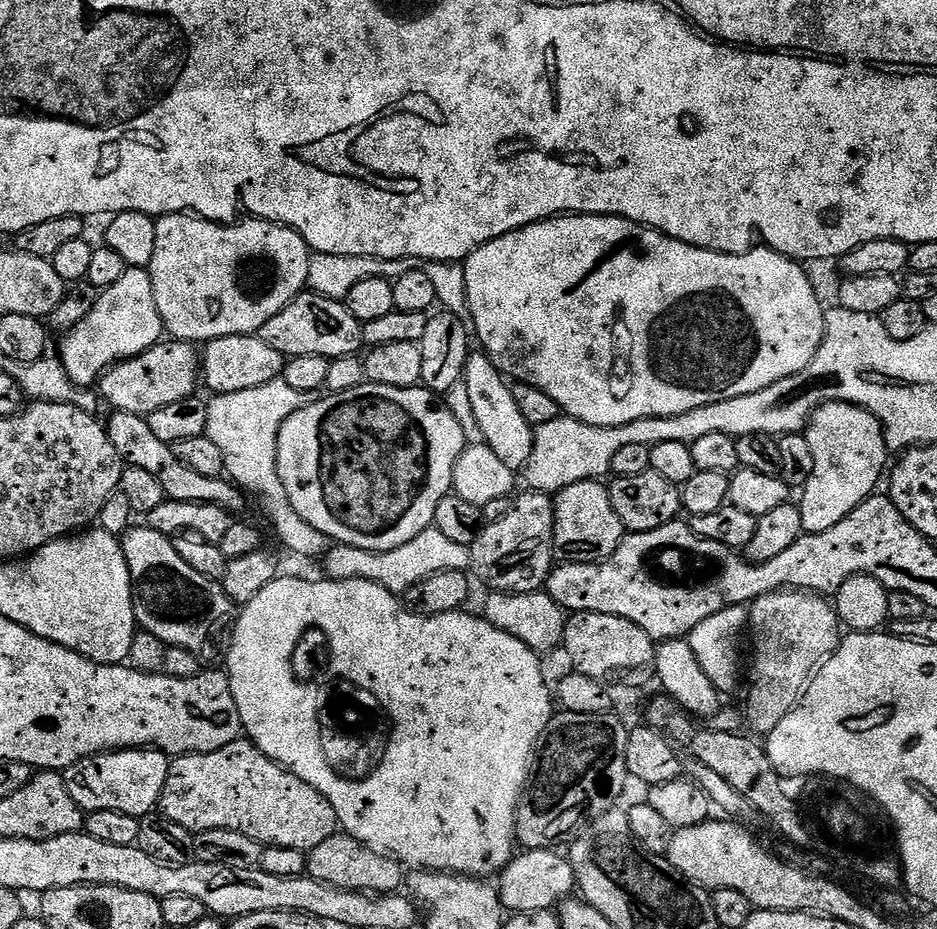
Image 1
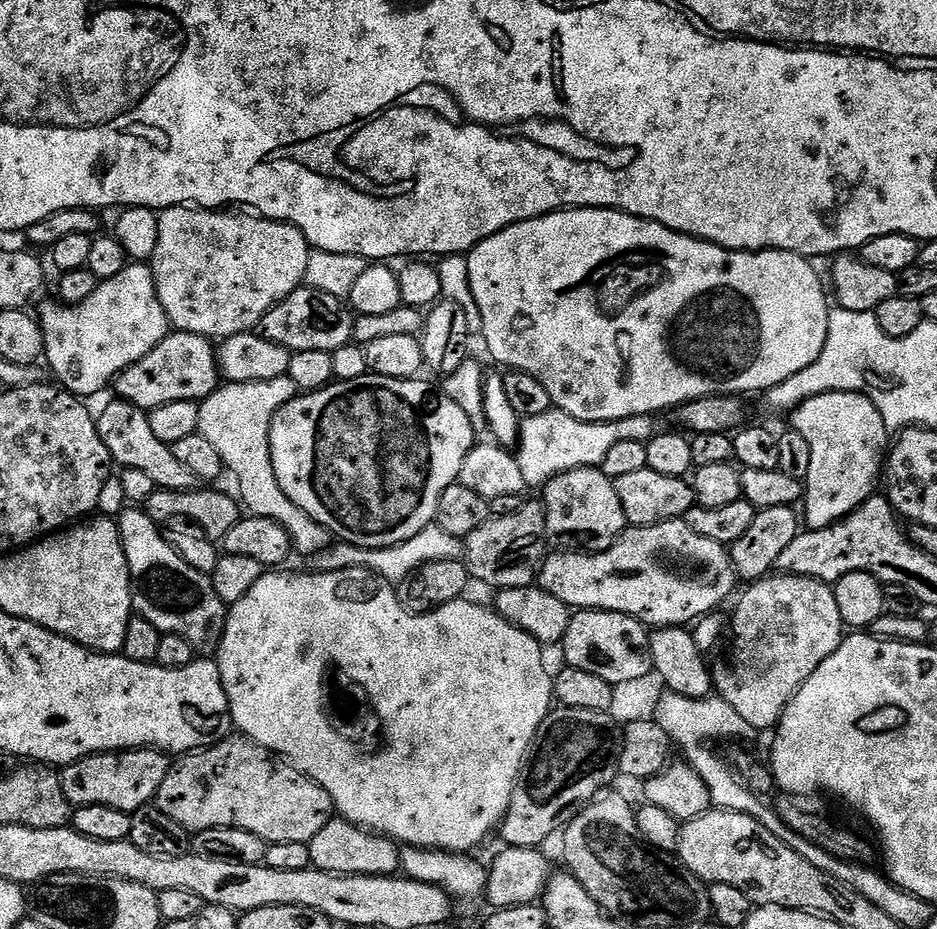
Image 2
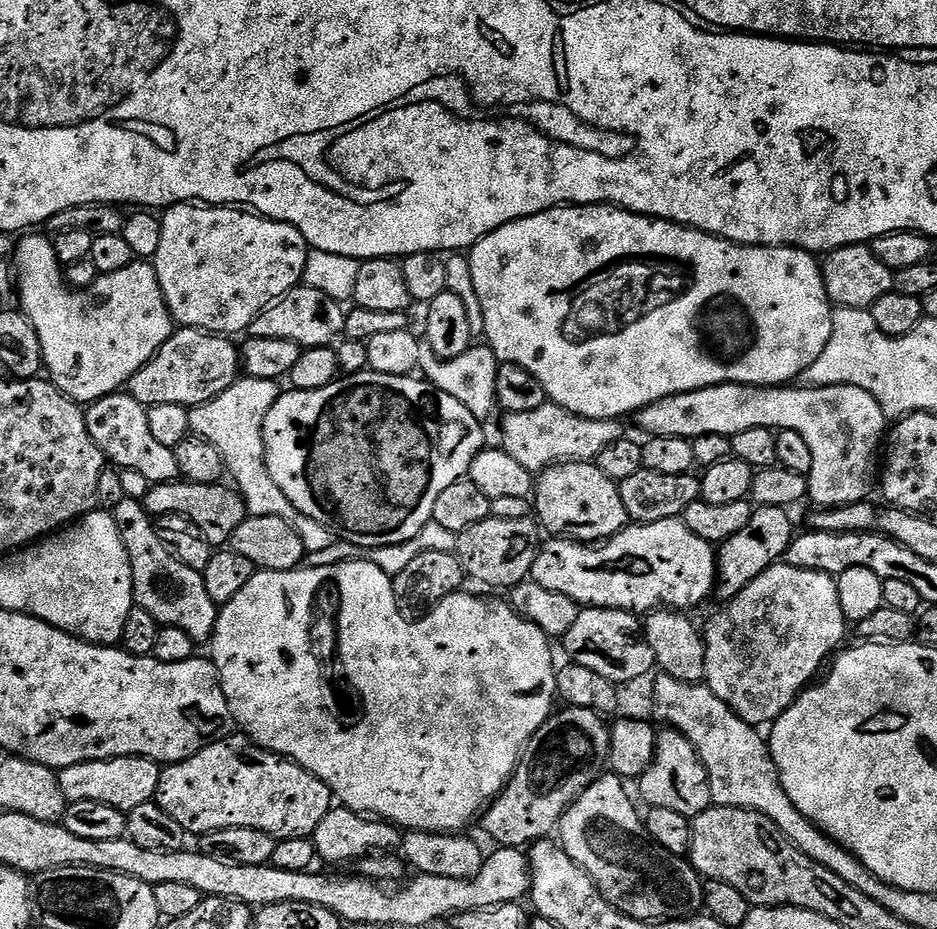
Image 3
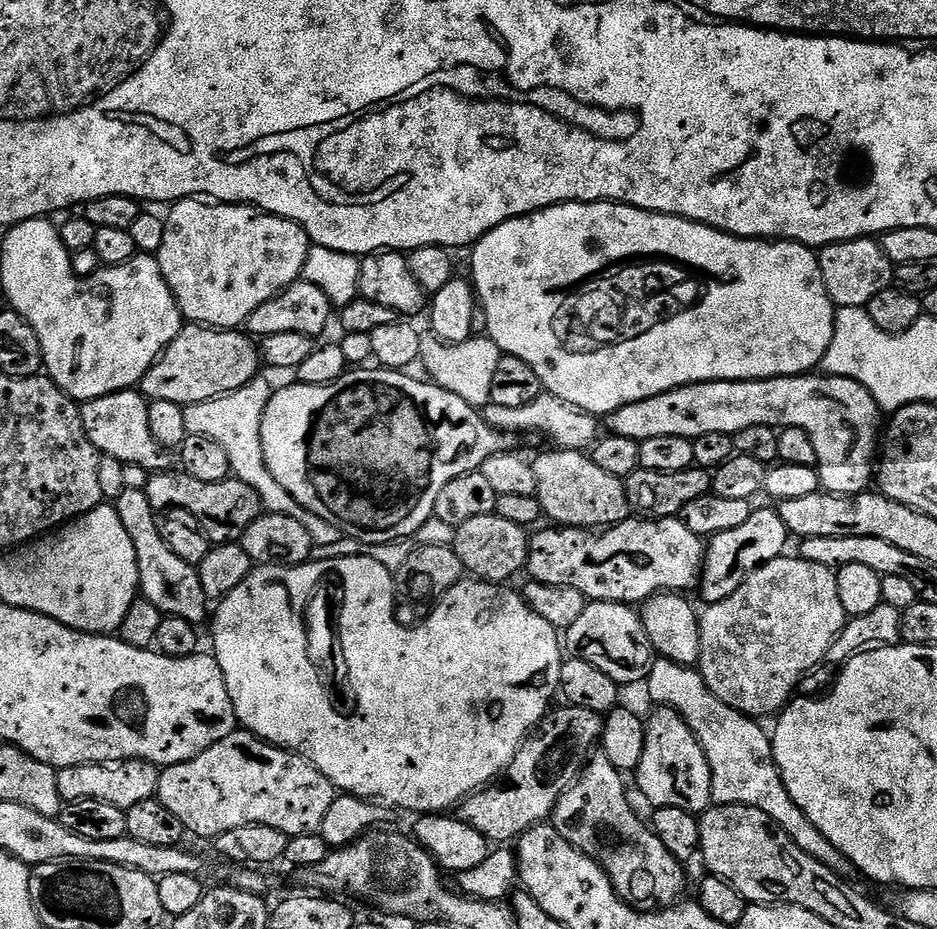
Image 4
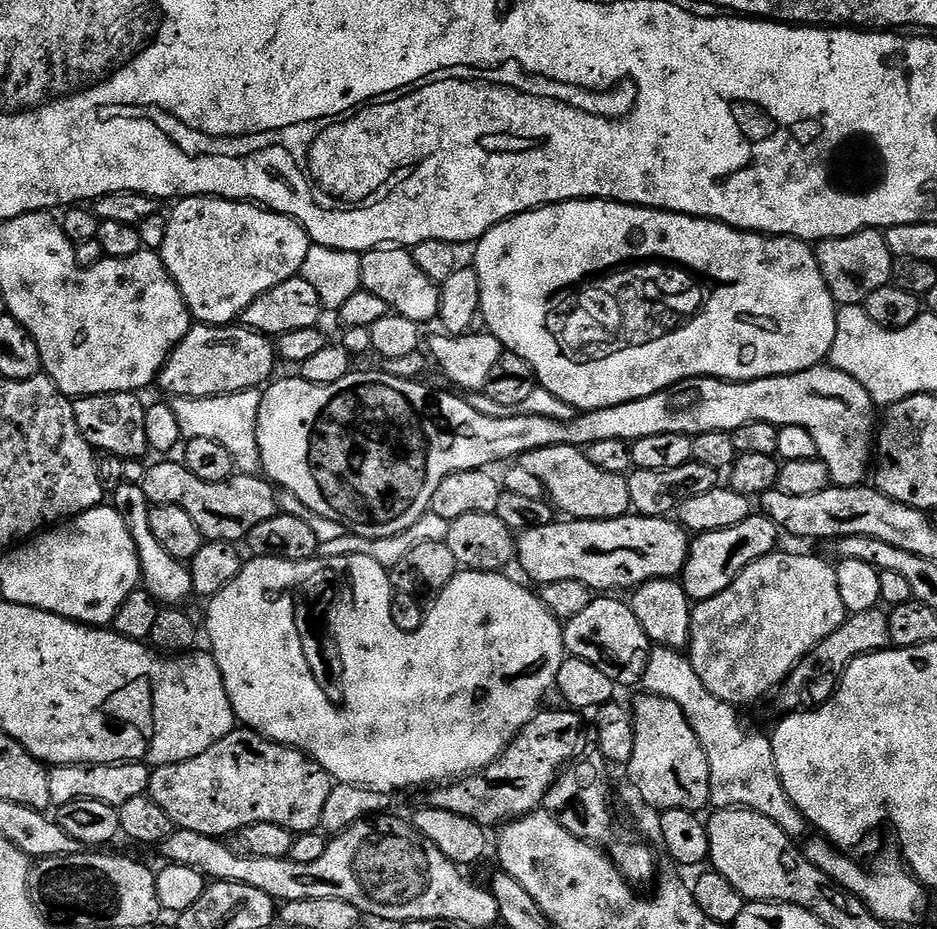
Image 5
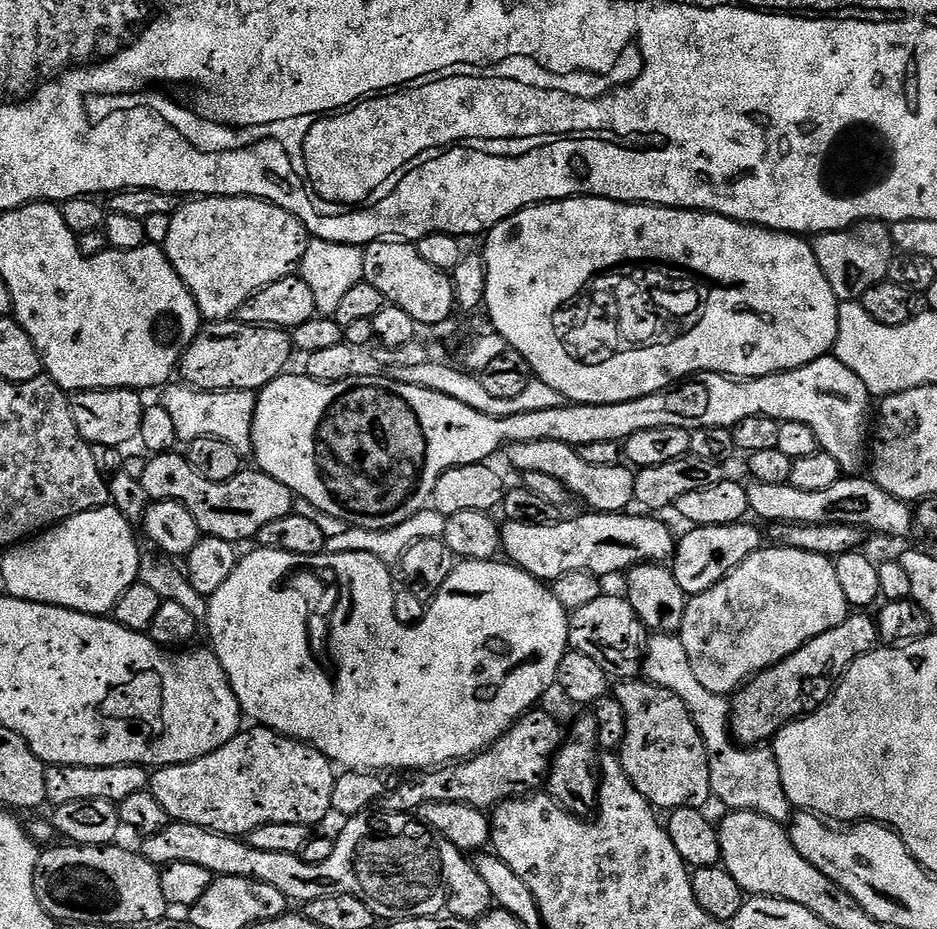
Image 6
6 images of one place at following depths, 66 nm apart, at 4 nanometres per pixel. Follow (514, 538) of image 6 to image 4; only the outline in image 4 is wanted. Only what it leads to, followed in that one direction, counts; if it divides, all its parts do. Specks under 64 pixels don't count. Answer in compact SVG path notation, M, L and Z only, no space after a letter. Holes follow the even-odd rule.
M629 518L623 520L621 524L615 524L613 528L603 530L589 530L586 528L562 528L559 526L541 527L537 536L533 535L528 542L528 560L526 572L532 576L531 579L538 584L549 584L550 586L574 586L574 590L578 590L587 600L595 602L614 602L615 604L627 604L629 606L639 606L651 596L657 596L659 592L679 592L687 593L687 588L695 589L700 583L700 568L704 565L704 549L705 541L698 534L694 534L694 530L690 530L690 526L684 524L683 519L673 518L670 520L649 520L647 518Z

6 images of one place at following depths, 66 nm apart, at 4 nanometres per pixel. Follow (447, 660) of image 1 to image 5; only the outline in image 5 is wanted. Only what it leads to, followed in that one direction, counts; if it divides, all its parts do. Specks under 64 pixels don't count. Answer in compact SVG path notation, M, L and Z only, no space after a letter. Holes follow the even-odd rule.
M253 555L248 564L241 567L238 578L230 582L208 604L208 640L212 643L210 655L216 660L224 679L224 689L230 698L237 721L267 740L296 748L324 767L333 781L342 784L357 784L376 792L393 794L403 788L444 786L449 782L475 776L489 768L508 749L508 744L524 729L526 722L541 711L544 695L556 687L558 670L566 658L564 630L549 608L541 602L531 587L523 588L503 571L475 572L457 571L456 576L435 597L432 609L417 632L403 632L392 617L394 589L389 569L382 567L374 558L365 556L320 556L319 558L292 561L282 557Z

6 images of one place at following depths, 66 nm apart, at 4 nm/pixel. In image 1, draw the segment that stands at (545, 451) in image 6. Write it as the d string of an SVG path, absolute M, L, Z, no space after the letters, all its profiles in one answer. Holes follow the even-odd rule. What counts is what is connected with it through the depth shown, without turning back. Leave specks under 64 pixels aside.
M600 480L574 482L572 486L566 486L555 493L554 501L552 555L557 561L565 564L598 564L601 560L610 558L614 550L618 550L626 535L626 529L622 526L622 518L614 514L614 505L610 503L607 483Z

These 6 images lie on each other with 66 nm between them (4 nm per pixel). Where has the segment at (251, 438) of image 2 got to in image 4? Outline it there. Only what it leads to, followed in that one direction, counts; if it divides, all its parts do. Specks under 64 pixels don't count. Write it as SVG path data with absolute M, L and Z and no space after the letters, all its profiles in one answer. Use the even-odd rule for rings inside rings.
M264 378L251 380L242 390L234 390L225 396L214 398L210 402L198 402L189 404L185 407L186 430L189 436L205 436L214 438L214 442L219 442L226 450L226 455L230 457L230 466L232 467L232 476L237 480L246 482L258 494L261 505L269 513L274 515L286 515L299 521L299 524L306 526L307 533L313 539L315 547L334 546L342 538L342 533L338 526L330 526L326 518L318 518L310 510L306 510L295 498L290 495L270 474L266 466L266 458L262 454L262 418L266 414L266 406L270 402L273 385L268 385Z

